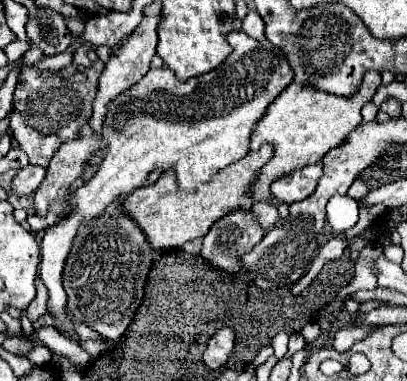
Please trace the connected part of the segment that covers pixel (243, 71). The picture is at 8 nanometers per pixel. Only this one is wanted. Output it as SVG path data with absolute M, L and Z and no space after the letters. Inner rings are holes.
M231 31L227 43L233 45L233 51L217 69L185 83L179 81L169 67L151 69L139 83L111 101L101 135L95 135L85 123L81 135L63 143L51 159L47 177L35 193L35 209L39 215L47 215L49 205L59 197L77 201L77 213L47 229L41 241L39 277L49 289L47 309L57 321L67 319L67 295L61 285L61 273L77 235L77 227L103 213L115 197L125 197L141 187L155 167L163 171L175 169L177 185L187 191L197 183L209 181L211 175L223 167L243 159L249 153L255 123L265 115L269 103L293 81L295 73L291 71L287 57L267 39L255 41L245 31ZM103 145L109 149L93 179L89 179L75 195L69 195L67 191L71 183L85 173L83 167L87 167L91 155Z

